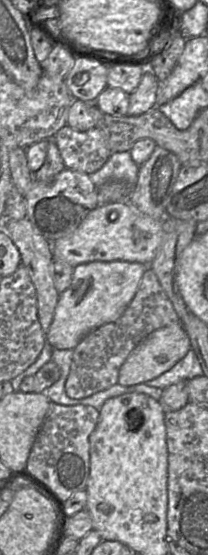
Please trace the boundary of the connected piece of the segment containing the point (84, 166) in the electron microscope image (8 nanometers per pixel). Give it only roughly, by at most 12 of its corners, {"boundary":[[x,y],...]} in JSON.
{"boundary":[[98,127],[53,139],[65,167],[88,175],[112,154]]}

